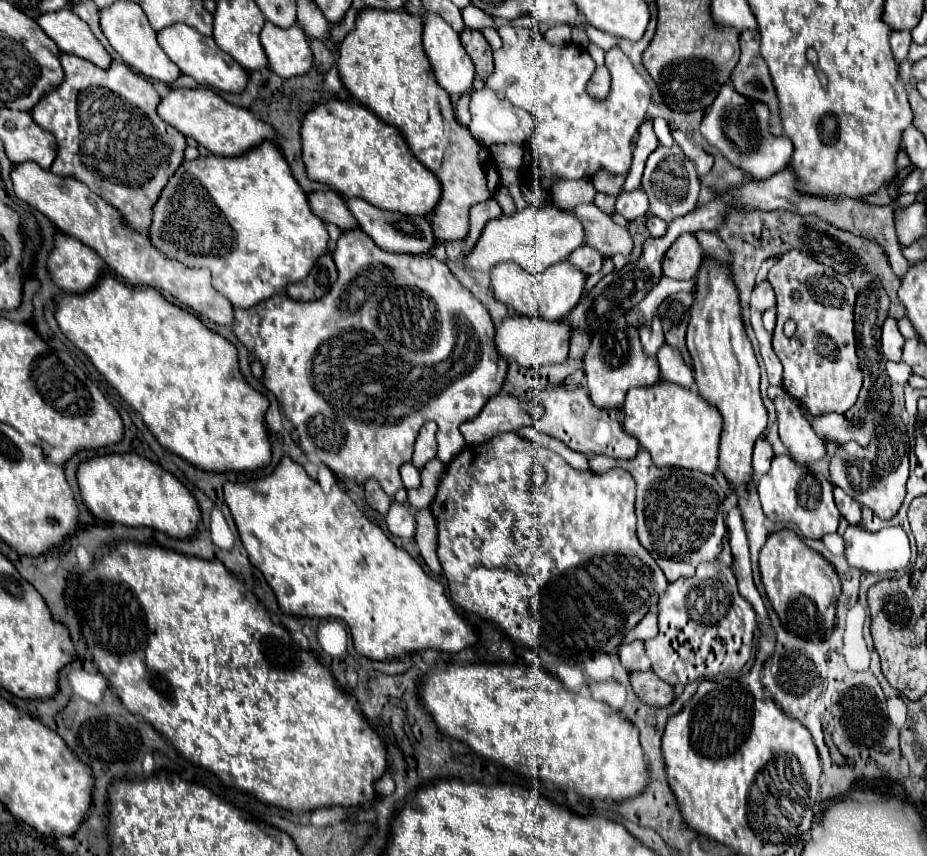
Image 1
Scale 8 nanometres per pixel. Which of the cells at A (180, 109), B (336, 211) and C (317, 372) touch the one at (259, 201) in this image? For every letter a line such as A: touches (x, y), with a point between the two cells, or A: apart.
A: touches (243, 153)
B: touches (314, 212)
C: touches (259, 301)

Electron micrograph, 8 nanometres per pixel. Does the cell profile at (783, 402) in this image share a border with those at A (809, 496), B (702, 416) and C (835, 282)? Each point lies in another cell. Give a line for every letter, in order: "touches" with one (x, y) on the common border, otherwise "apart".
A: touches (796, 462)
B: apart
C: touches (793, 399)

